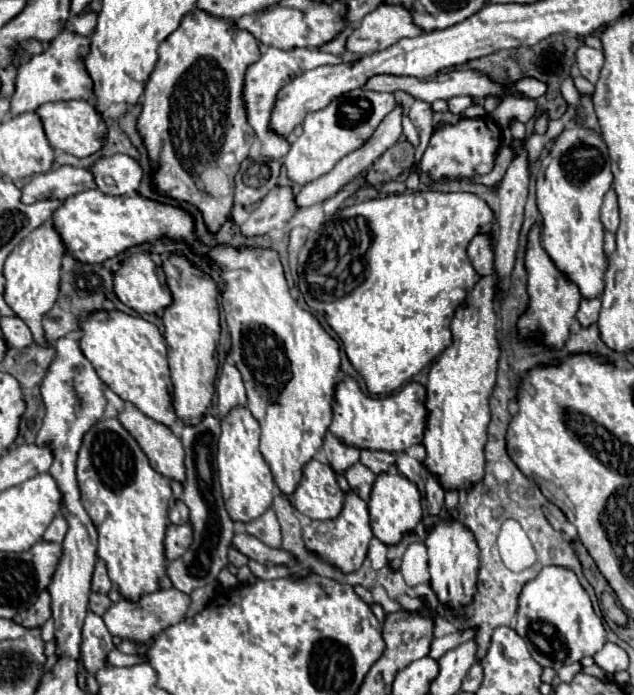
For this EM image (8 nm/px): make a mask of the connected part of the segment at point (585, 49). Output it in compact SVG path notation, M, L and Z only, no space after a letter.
M584 44L584 46L580 46L580 48L576 50L576 66L578 66L580 74L582 74L588 82L596 84L596 80L598 80L598 76L600 76L600 70L602 70L602 66L604 66L604 54Z

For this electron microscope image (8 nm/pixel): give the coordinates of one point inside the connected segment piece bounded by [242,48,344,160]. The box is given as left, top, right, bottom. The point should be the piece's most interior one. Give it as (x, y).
(265, 78)

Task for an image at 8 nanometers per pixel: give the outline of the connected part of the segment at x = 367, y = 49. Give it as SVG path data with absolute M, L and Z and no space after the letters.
M380 4L374 12L366 14L360 28L348 38L348 52L358 56L374 54L396 44L400 38L418 36L422 28L414 24L412 12L402 4Z

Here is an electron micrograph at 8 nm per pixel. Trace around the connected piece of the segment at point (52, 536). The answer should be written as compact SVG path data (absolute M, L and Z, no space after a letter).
M58 514L52 520L52 524L48 526L48 530L44 532L44 540L48 540L48 542L62 542L66 532L68 532L68 522L66 522L66 518L62 514Z

